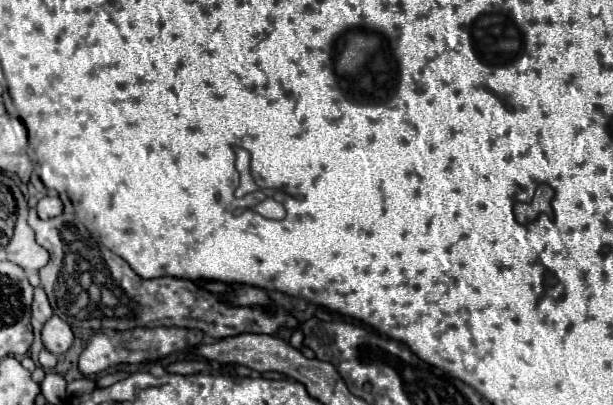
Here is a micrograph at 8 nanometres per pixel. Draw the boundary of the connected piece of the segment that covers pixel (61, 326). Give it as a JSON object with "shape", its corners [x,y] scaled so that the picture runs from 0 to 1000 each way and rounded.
{"shape":[[[83,780],[73,805],[70,805],[70,820],[67,820],[67,835],[70,835],[70,849],[80,869],[86,869],[90,879],[96,874],[106,874],[116,854],[119,854],[119,815],[113,800],[106,800],[106,790],[100,790],[96,780]]]}

